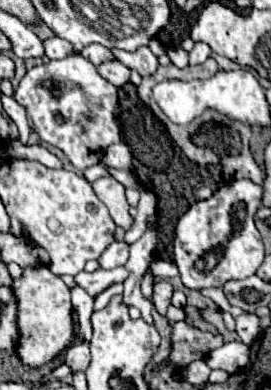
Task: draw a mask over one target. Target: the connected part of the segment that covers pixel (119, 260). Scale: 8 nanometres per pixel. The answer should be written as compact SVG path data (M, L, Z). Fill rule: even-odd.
M112 242L104 254L98 258L100 262L100 268L116 268L116 266L124 266L126 260L128 260L128 252L130 252L130 244L126 242Z

